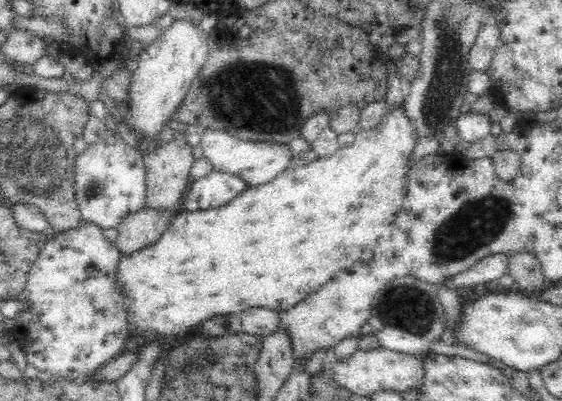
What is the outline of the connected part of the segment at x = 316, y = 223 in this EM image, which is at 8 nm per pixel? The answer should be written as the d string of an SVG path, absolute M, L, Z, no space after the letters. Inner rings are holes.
M401 105L389 113L387 112L383 121L377 127L370 130L360 129L355 132L354 142L350 146L339 147L332 156L323 159L317 158L308 164L293 169L288 168L267 184L247 187L224 206L208 210L179 211L173 216L168 228L160 234L160 238L156 242L152 242L150 246L142 248L138 252L120 254L120 260L118 260L118 266L116 266L116 285L120 287L124 297L130 298L130 302L126 304L126 327L128 327L129 336L130 328L132 328L142 338L156 340L156 338L186 332L186 330L198 326L200 322L204 322L204 320L213 316L241 313L243 310L252 307L264 307L284 312L297 305L298 302L312 294L314 290L330 282L340 270L344 270L346 266L360 260L362 248L371 249L375 242L378 242L378 238L384 234L386 226L394 220L394 214L402 206L402 198L406 196L407 181L405 179L406 172L409 171L406 169L406 160L408 160L410 152L414 150L416 142L414 127L408 123L408 119L404 115L404 107Z

